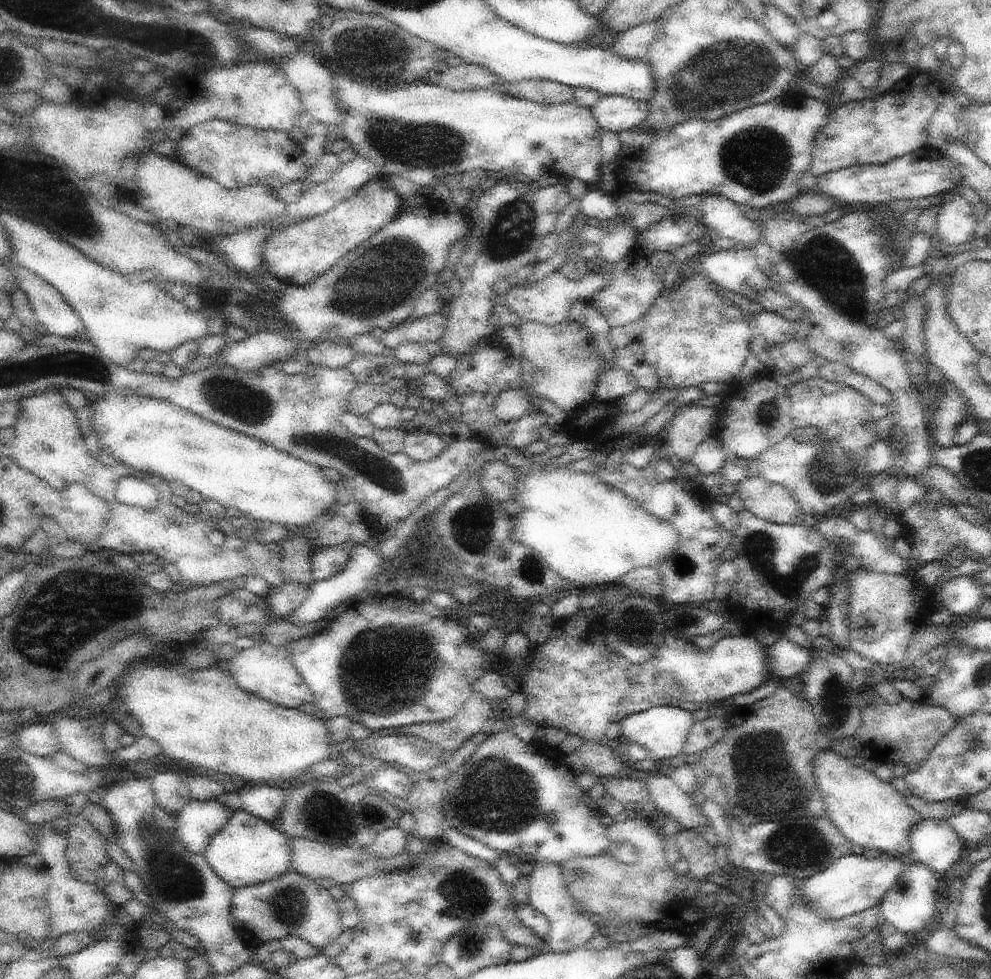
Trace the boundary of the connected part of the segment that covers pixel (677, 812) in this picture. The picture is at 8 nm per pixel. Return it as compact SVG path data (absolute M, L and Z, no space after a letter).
M654 775L646 778L644 783L649 788L650 801L665 816L670 816L680 824L682 829L694 831L701 835L714 850L720 844L720 838L714 831L712 823L692 799L691 793L684 792L668 775Z

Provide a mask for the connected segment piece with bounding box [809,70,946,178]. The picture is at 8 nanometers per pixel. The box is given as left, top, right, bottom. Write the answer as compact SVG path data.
M910 71L903 79L872 99L846 102L829 111L827 123L818 131L813 142L813 157L810 172L817 178L823 174L854 165L883 165L895 158L907 155L929 145L928 129L938 107L944 102L946 89L929 71Z

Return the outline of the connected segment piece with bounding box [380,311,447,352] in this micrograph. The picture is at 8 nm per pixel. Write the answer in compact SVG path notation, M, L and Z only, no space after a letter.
M446 311L425 317L413 317L408 321L401 322L396 328L384 332L380 340L386 348L386 352L408 343L409 340L423 346L428 342L438 343L446 325Z

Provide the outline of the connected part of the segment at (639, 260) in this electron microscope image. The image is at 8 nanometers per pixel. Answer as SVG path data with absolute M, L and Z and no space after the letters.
M637 244L627 258L613 265L604 265L598 258L596 260L601 266L600 273L610 273L613 276L613 281L592 298L592 302L602 312L609 326L621 327L643 318L665 287L663 285L665 269L659 270L652 267L648 261L648 255L644 254Z

